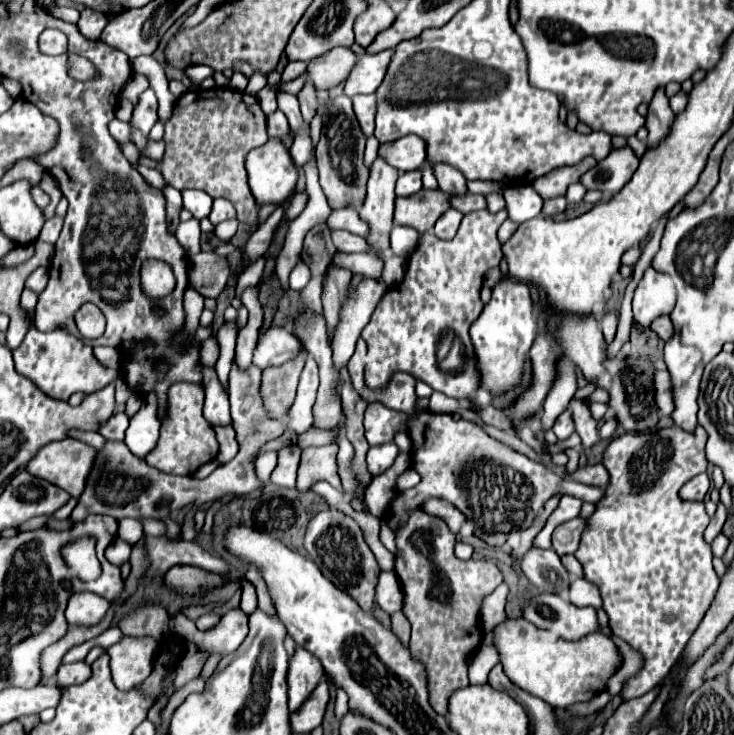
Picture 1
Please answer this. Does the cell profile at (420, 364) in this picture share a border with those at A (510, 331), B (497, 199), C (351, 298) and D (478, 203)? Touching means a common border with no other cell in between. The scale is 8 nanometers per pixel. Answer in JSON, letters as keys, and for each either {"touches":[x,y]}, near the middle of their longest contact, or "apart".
{"A":{"touches":[474,348]},"B":{"touches":[495,212]},"C":{"touches":[372,313]},"D":{"touches":[475,210]}}

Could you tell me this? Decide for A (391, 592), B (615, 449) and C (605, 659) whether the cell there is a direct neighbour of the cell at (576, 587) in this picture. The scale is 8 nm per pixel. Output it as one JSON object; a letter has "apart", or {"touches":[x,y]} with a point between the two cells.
{"A":"apart","B":{"touches":[598,588]},"C":"apart"}

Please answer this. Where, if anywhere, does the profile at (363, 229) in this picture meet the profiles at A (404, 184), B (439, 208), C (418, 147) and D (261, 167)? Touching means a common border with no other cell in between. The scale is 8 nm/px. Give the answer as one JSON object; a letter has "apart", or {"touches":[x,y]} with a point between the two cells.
{"A":"apart","B":"apart","C":"apart","D":"apart"}

